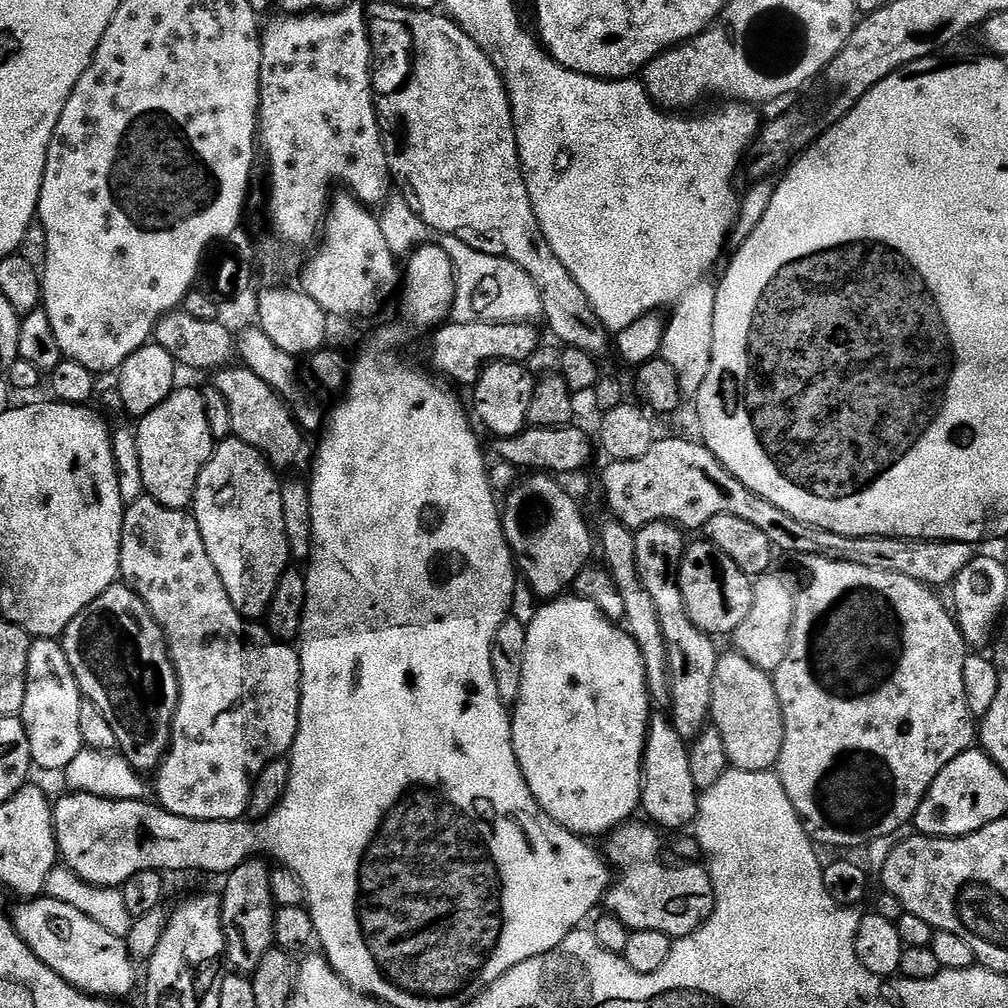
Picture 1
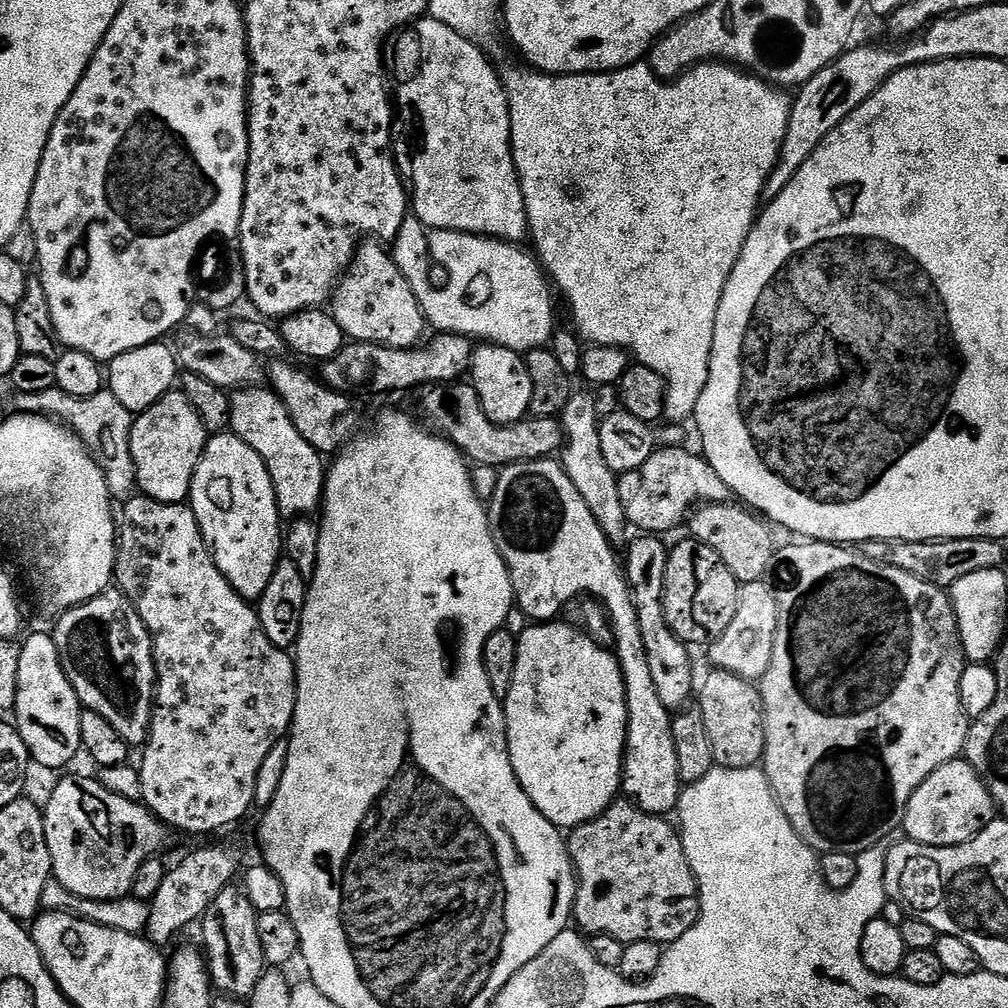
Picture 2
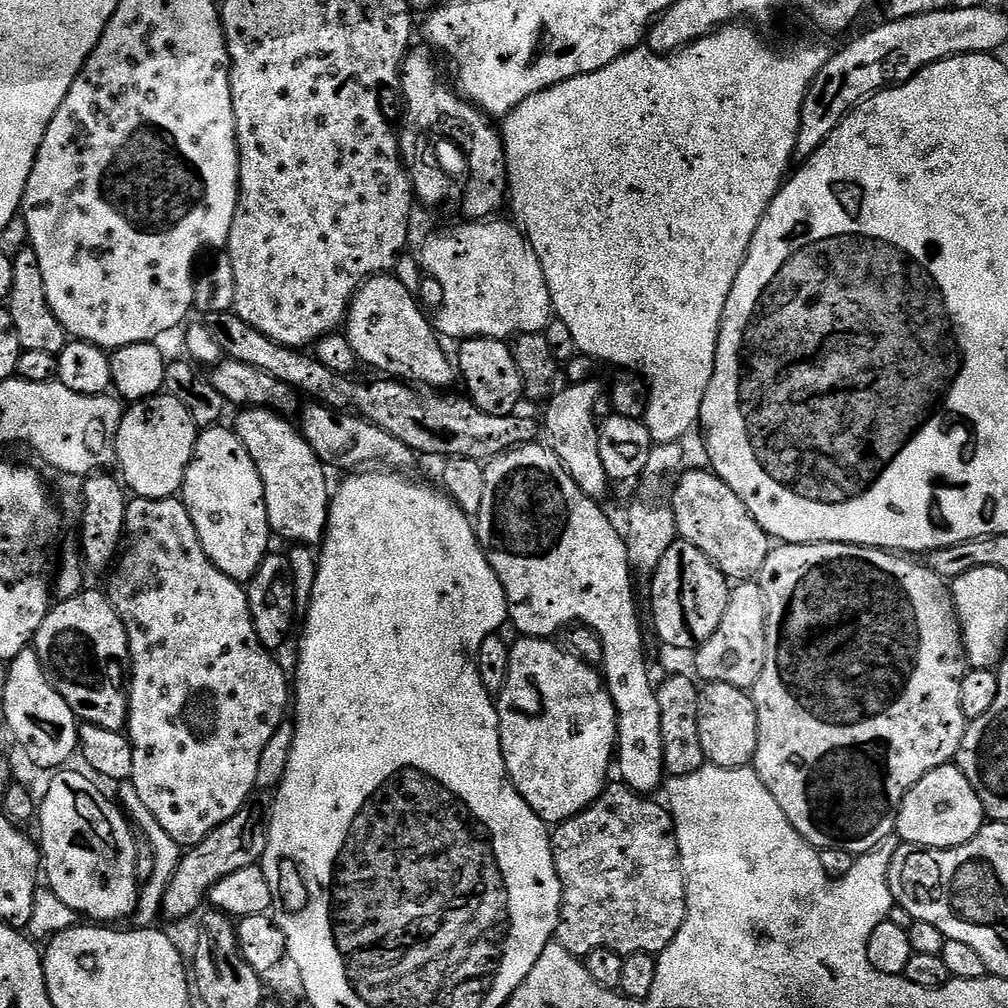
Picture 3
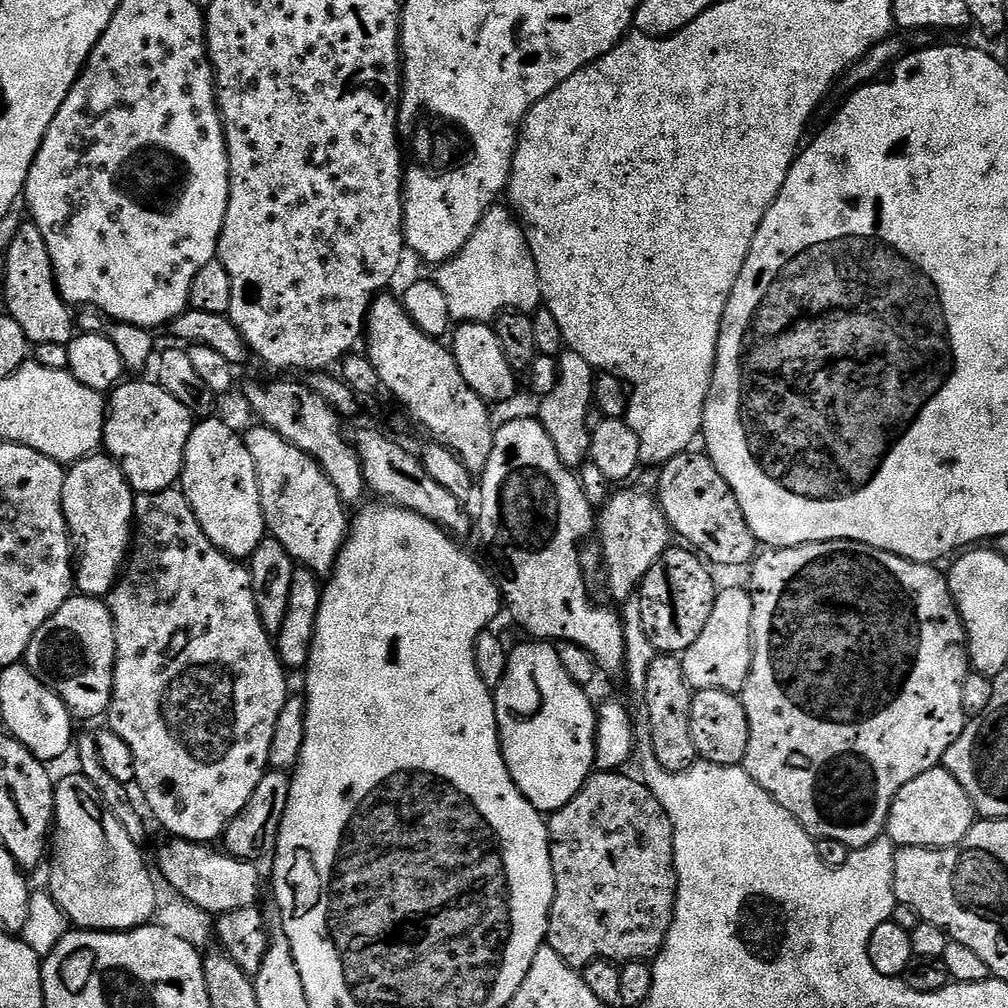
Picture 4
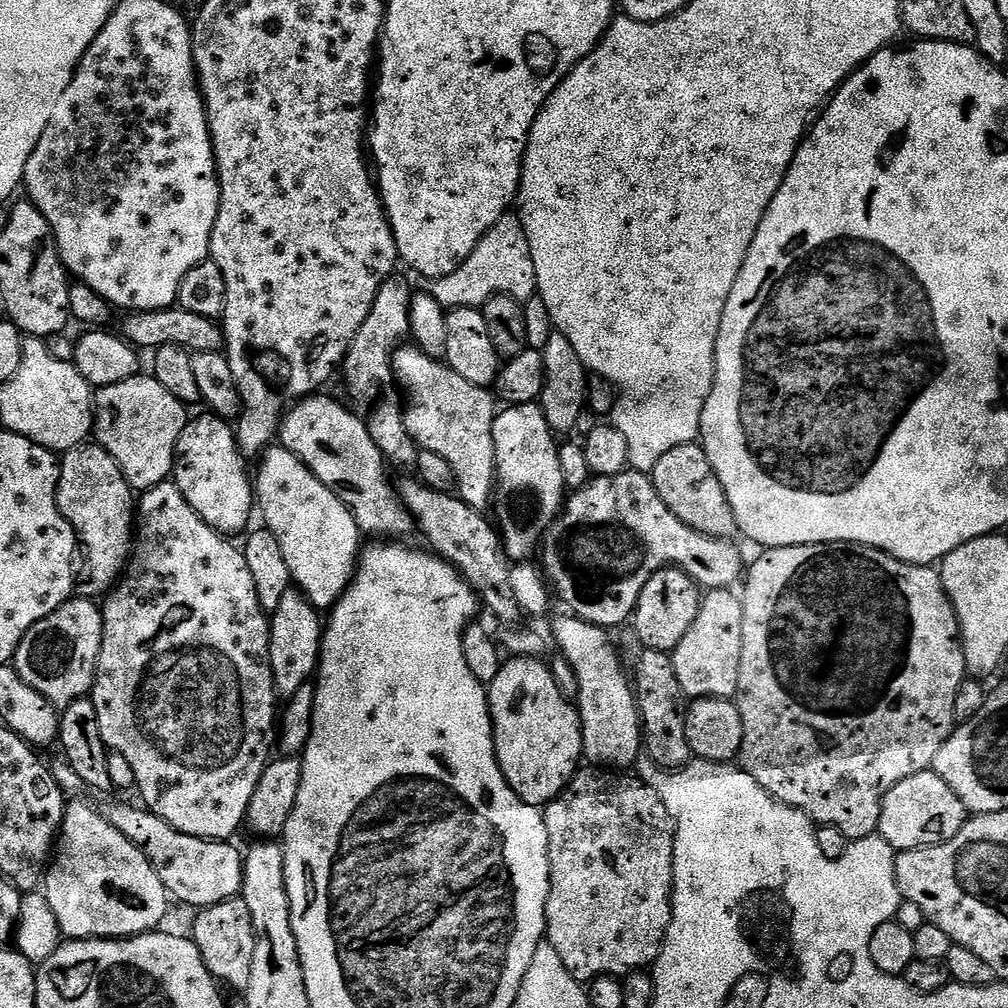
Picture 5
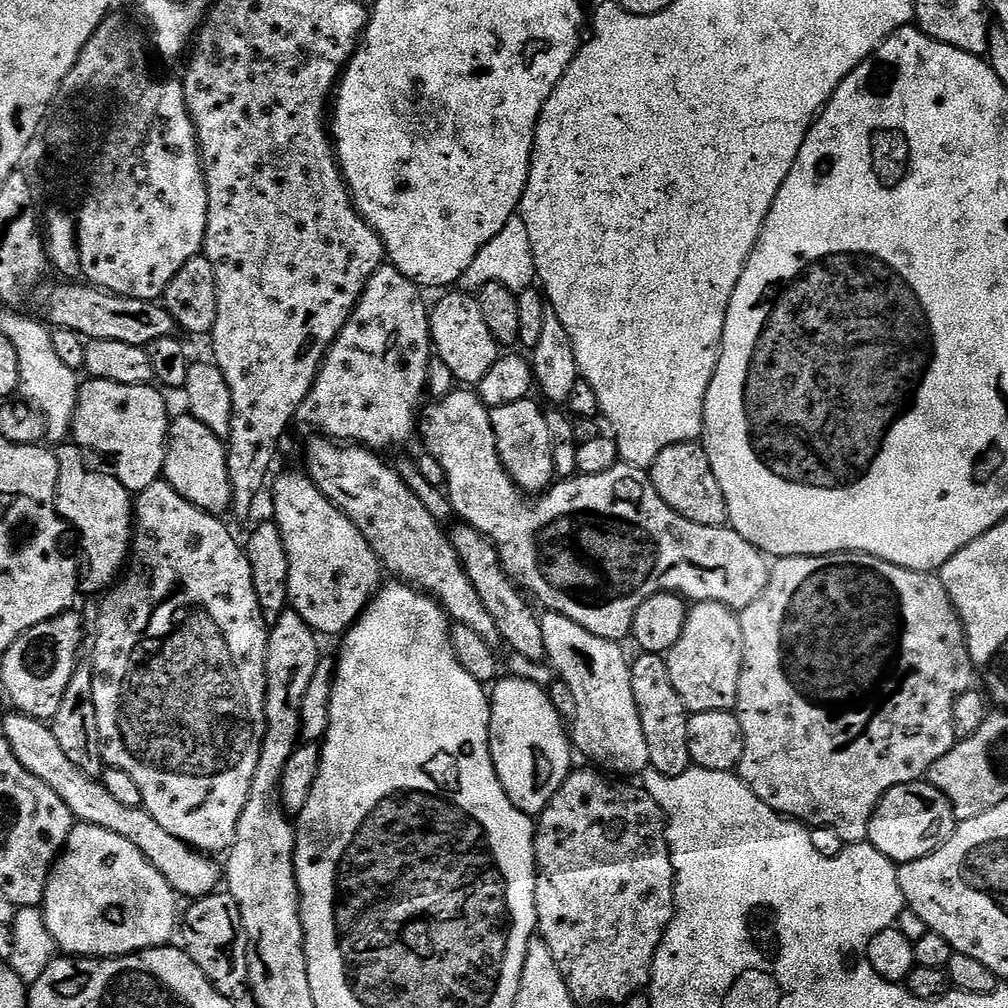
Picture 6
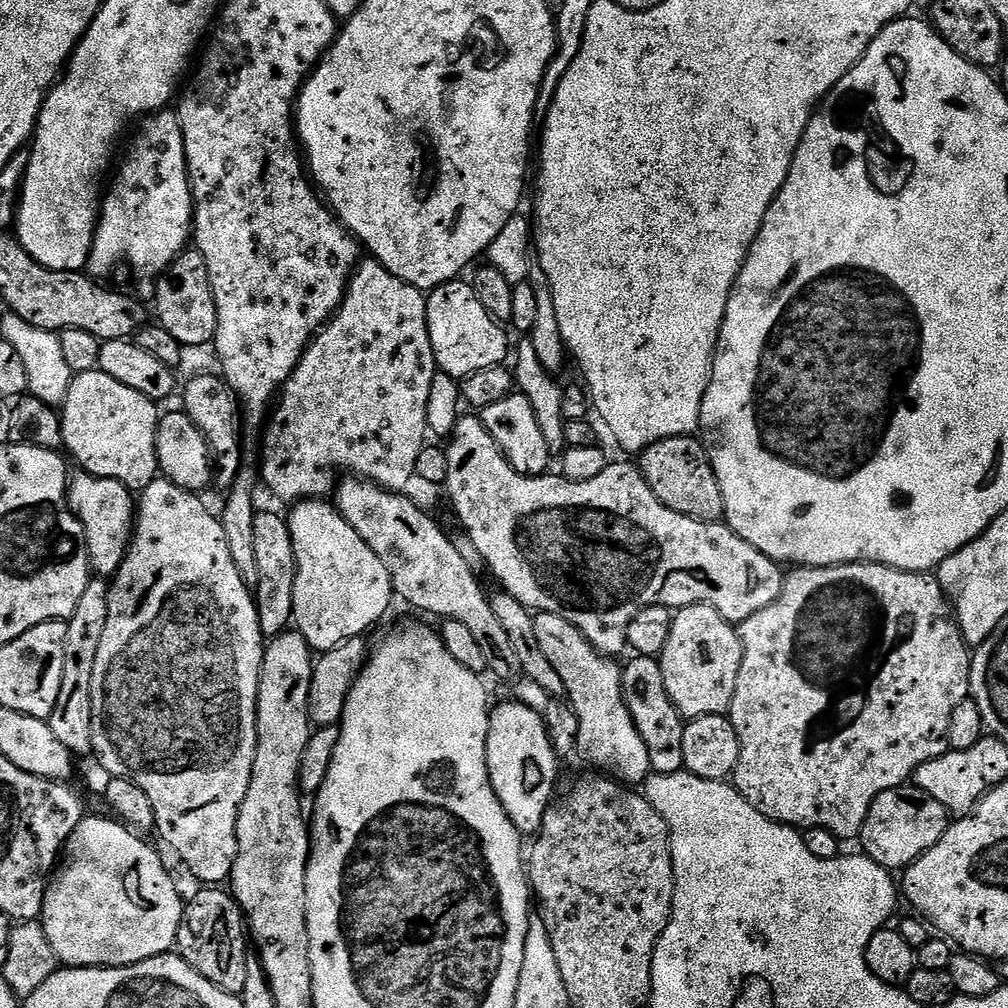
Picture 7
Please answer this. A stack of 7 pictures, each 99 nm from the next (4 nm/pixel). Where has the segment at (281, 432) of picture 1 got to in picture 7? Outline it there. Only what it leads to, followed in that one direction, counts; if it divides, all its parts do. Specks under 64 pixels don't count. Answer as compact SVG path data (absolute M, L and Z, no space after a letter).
M320 498L293 503L292 513L286 516L296 559L292 624L317 653L334 650L334 646L355 636L364 636L367 628L374 627L387 614L394 601L390 570L386 570L382 558L378 558L362 538L358 538L358 530L354 530L354 526L350 526L331 503L324 503L328 502Z

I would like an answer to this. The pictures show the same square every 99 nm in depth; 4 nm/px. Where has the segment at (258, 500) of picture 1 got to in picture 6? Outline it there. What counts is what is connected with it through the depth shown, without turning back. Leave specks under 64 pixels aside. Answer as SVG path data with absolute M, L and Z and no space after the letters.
M183 414L171 421L168 429L168 453L164 463L163 479L186 502L198 506L203 512L211 512L213 516L223 517L232 506L232 487L228 473L228 449L225 441L210 430L210 426L202 426L198 418Z

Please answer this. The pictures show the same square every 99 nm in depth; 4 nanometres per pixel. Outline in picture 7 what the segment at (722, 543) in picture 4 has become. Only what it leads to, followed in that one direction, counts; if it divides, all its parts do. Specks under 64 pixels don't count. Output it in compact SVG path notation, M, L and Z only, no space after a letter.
M695 435L675 436L654 442L638 456L644 481L670 510L695 520L716 522L724 515L722 490L703 443Z

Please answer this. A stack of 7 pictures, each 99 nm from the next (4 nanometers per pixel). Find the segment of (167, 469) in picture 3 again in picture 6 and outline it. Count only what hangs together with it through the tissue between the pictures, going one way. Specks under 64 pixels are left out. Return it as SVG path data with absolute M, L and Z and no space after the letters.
M91 378L85 379L80 386L76 414L72 420L71 439L85 453L97 452L98 455L105 456L112 463L111 471L131 494L139 494L142 490L146 490L146 486L154 486L154 482L161 479L164 474L164 463L168 453L170 415L168 416L168 404L164 401L163 394L165 395L159 387L152 384L126 386L118 382Z

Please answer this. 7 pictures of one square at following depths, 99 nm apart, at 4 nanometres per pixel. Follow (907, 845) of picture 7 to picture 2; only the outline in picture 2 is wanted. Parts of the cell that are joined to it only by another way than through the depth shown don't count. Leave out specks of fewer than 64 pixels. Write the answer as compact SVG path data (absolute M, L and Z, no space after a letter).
M961 758L934 770L934 774L914 790L906 806L902 832L907 839L919 844L945 848L974 838L997 816L998 809L984 779Z

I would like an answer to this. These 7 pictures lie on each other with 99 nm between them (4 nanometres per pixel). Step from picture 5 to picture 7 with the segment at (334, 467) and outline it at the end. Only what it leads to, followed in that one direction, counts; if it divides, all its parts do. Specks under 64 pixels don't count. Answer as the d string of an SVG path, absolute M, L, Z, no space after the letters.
M355 474L345 476L348 477L345 480L343 477L334 489L334 497L336 496L334 507L342 514L342 518L346 518L346 522L350 526L354 526L354 530L358 530L358 538L362 538L362 542L366 542L366 546L370 546L370 550L374 550L374 554L378 554L378 558L382 558L386 570L390 570L393 593L399 599L401 596L410 607L417 608L420 612L429 612L432 616L440 616L441 621L457 620L462 622L462 626L469 628L470 634L474 634L474 638L478 638L478 646L486 658L487 671L493 672L500 680L515 681L521 675L518 654L514 651L506 630L502 630L497 616L494 615L489 593L487 591L484 593L484 588L480 585L481 577L470 572L461 555L454 550L449 533L443 532L408 497L408 494L390 492L387 488L382 488L380 485L372 483L371 480Z

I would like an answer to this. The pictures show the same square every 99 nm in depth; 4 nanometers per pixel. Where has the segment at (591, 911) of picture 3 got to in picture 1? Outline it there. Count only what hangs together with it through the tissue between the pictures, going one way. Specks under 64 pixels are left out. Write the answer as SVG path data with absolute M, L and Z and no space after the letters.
M640 818L619 824L607 833L602 852L614 869L614 879L608 885L602 904L631 931L658 930L673 938L683 938L697 932L712 916L716 905L712 879L703 863L676 862L680 864L668 868L660 857L659 834L651 823Z

